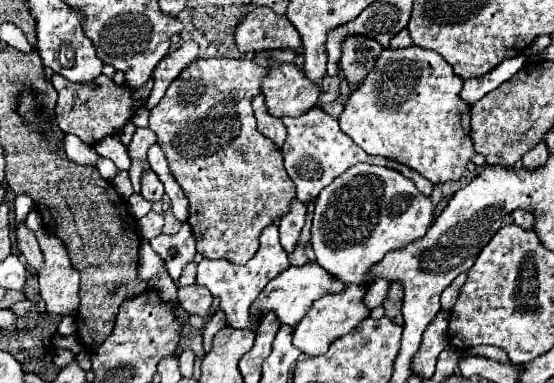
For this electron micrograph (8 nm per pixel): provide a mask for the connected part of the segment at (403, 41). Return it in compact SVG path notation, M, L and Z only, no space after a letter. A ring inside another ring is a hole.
M403 29L401 33L397 33L393 39L391 39L391 49L401 49L401 47L411 47L413 45L413 39L409 35L407 29Z

